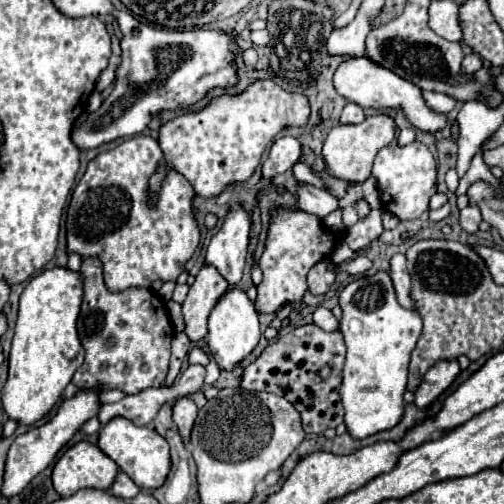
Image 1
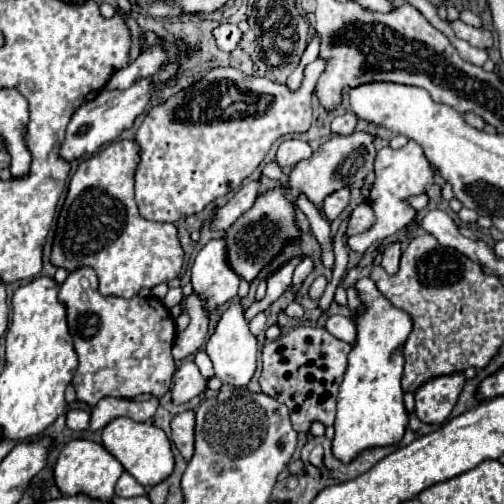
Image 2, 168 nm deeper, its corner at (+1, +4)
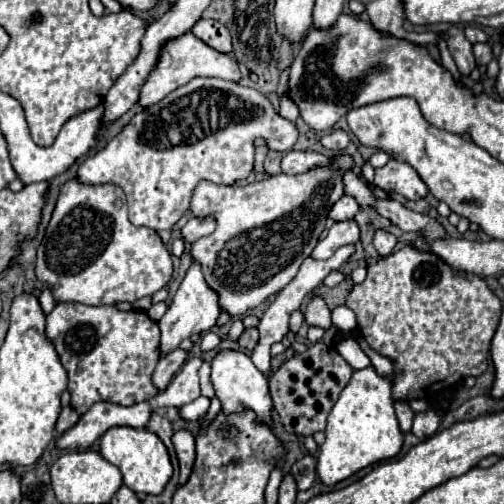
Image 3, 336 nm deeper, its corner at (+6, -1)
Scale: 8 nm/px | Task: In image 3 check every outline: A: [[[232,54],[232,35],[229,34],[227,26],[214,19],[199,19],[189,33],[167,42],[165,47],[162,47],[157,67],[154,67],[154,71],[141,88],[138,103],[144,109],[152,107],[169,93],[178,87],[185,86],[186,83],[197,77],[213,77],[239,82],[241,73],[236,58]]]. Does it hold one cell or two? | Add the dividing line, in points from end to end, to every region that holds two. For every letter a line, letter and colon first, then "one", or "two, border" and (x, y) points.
A: two, border (190, 32), (212, 48), (231, 54)

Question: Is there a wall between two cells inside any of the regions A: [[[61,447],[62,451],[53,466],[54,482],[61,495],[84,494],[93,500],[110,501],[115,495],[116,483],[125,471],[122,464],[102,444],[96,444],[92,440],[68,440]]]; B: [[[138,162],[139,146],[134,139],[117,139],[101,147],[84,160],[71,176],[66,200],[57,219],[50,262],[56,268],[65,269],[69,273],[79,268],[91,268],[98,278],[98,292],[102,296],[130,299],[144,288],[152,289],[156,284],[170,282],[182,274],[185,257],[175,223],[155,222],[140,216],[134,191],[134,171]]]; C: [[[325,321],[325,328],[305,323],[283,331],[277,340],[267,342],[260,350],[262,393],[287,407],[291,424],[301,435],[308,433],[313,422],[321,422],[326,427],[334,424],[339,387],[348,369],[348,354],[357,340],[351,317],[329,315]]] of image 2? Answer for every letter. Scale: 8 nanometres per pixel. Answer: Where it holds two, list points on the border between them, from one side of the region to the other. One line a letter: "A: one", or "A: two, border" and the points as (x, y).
A: one
B: one
C: two, border (325, 329), (339, 339), (352, 346)

